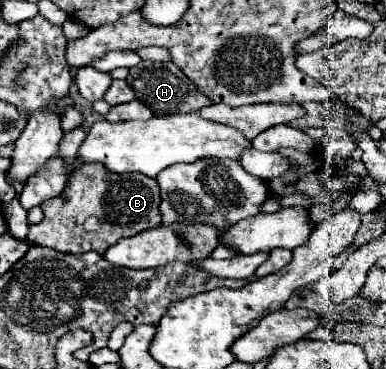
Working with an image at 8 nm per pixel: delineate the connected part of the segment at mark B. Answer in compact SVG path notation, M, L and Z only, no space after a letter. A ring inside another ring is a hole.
M78 167L70 173L62 195L42 203L44 221L32 225L28 233L36 243L64 253L78 255L84 251L98 251L104 255L104 251L120 239L160 225L158 199L158 185L152 177L114 175L102 171L102 167ZM92 219L96 219L94 225Z

